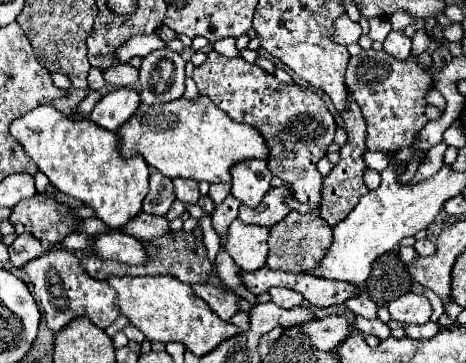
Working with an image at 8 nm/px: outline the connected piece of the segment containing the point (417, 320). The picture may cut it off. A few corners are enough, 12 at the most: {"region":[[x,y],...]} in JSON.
{"region":[[405,293],[387,305],[391,319],[423,325],[431,317],[429,299]]}

